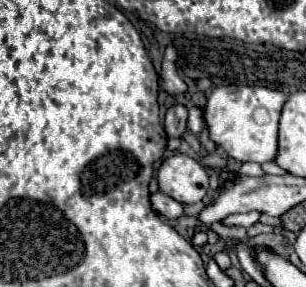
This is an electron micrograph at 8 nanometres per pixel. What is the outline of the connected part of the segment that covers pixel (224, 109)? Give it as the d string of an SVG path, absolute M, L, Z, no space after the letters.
M218 87L208 95L206 101L208 133L212 141L222 145L224 151L236 161L274 161L278 155L278 119L284 103L286 95L268 87L240 87L238 91Z

